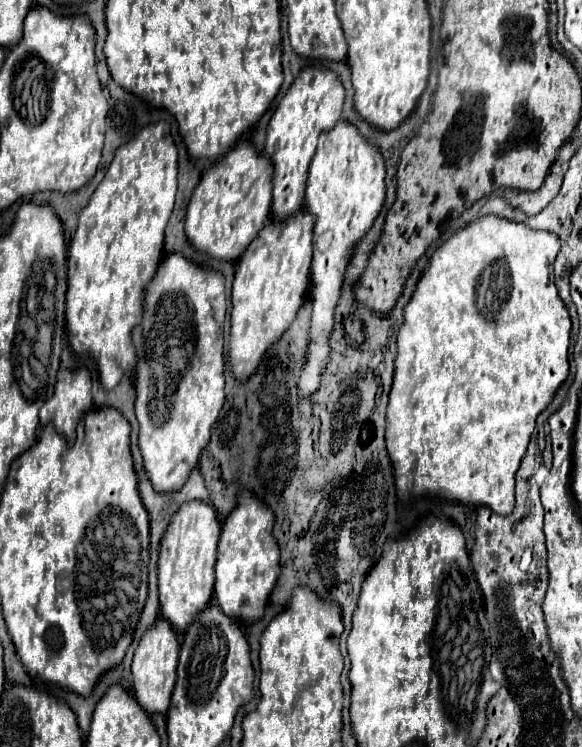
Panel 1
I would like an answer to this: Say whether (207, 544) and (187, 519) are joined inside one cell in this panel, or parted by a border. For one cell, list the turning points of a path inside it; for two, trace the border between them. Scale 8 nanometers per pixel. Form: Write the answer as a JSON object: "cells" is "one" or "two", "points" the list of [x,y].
{"cells":"one","points":[[201,511]]}

